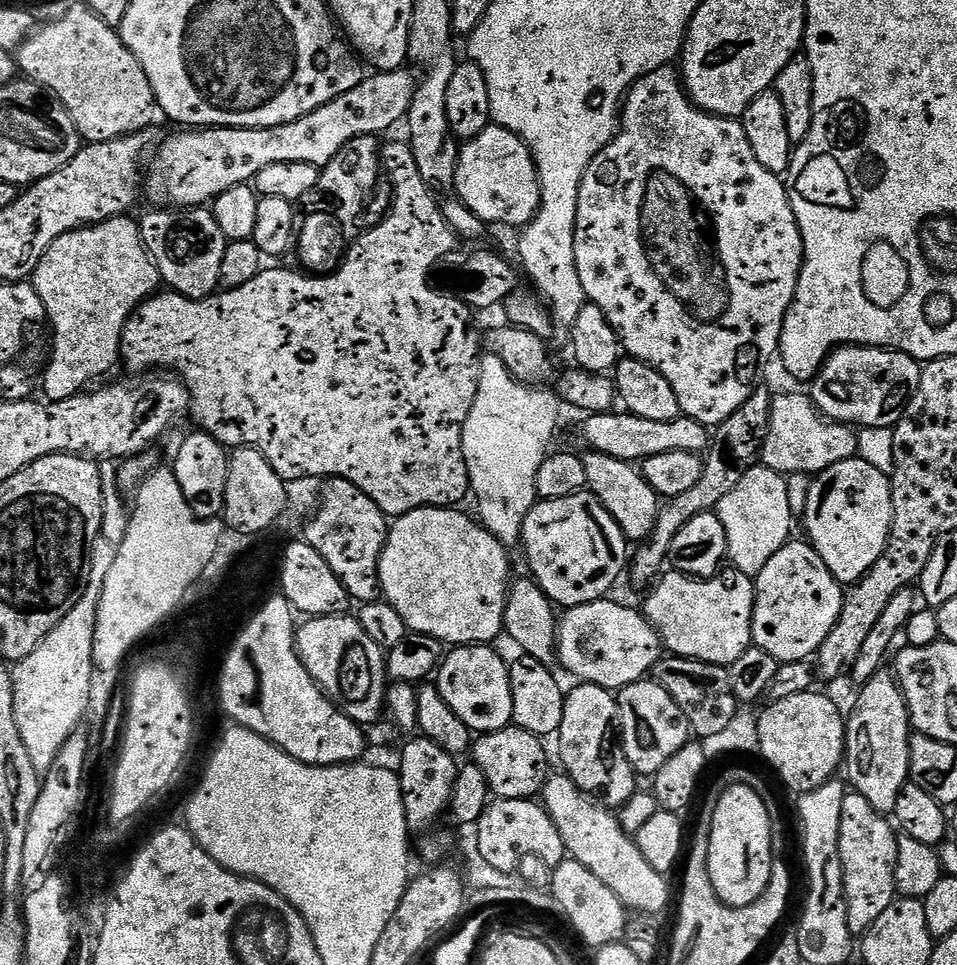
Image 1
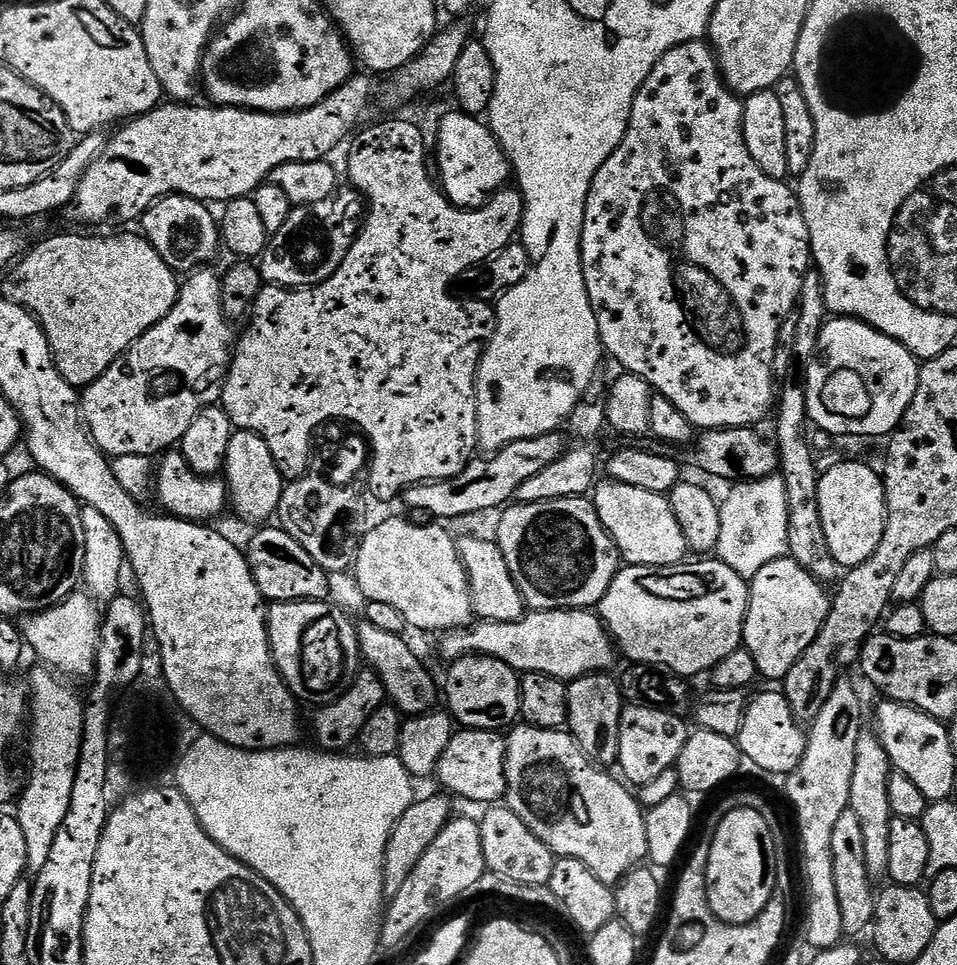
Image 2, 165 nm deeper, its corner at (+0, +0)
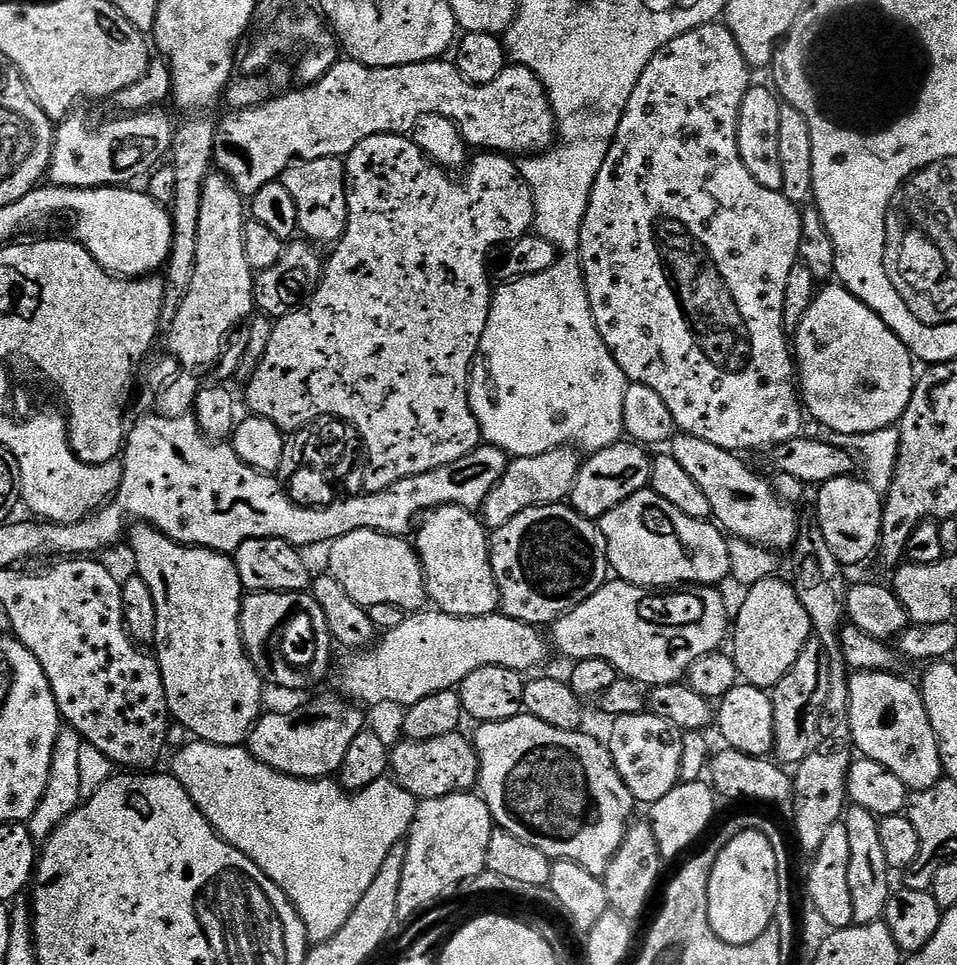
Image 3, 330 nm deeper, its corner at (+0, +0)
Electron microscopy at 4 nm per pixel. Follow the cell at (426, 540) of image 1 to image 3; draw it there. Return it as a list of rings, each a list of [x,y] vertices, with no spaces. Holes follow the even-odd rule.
[[[358,530],[342,538],[331,541],[328,552],[327,571],[338,582],[342,582],[346,594],[354,598],[364,608],[370,606],[398,606],[405,610],[420,610],[426,604],[424,567],[420,565],[420,555],[407,539],[396,534]]]

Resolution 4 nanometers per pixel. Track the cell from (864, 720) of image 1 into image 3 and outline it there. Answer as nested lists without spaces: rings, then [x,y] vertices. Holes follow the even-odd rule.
[[[849,807],[842,822],[846,826],[846,835],[850,838],[850,902],[854,902],[853,925],[867,925],[879,921],[884,915],[888,898],[894,891],[894,885],[888,875],[890,869],[886,854],[882,851],[882,837],[878,835],[880,821],[870,810]]]

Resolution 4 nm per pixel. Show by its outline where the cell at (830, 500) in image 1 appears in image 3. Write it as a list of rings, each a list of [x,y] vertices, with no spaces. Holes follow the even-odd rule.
[[[855,475],[834,478],[819,485],[817,492],[820,493],[816,496],[814,515],[820,521],[822,534],[826,534],[830,550],[834,550],[840,563],[845,566],[860,564],[871,552],[873,555],[880,547],[880,527],[884,513],[882,496],[874,492],[867,480]]]

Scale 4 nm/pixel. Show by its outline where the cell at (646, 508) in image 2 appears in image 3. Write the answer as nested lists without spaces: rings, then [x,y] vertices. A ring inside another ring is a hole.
[[[645,490],[626,498],[599,521],[606,538],[609,569],[636,588],[672,590],[677,586],[720,586],[731,577],[725,533],[715,523],[695,520],[670,506],[657,492]]]

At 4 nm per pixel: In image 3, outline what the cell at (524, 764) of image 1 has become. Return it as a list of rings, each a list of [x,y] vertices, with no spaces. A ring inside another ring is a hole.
[[[457,730],[438,738],[402,739],[390,752],[390,772],[396,783],[415,796],[417,801],[473,791],[480,779],[480,759],[475,743],[469,737],[467,740],[462,733]]]

